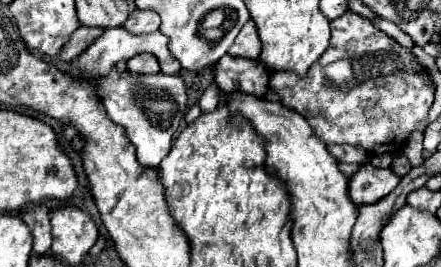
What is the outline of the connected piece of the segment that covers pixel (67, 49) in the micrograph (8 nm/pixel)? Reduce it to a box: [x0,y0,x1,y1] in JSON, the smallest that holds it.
[58,26,104,62]

